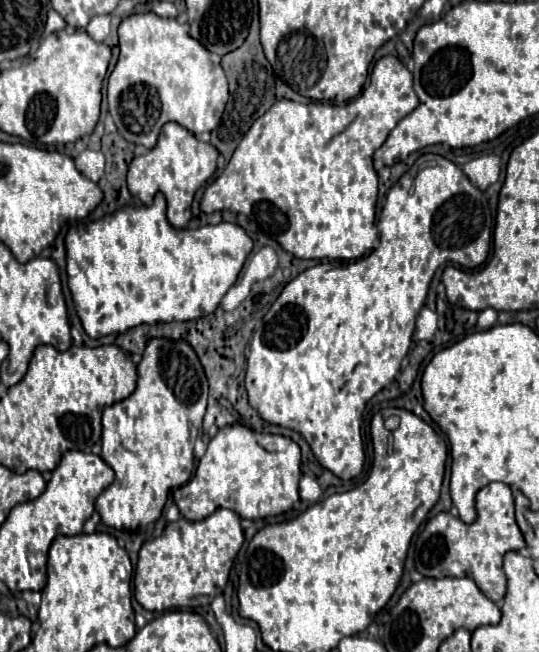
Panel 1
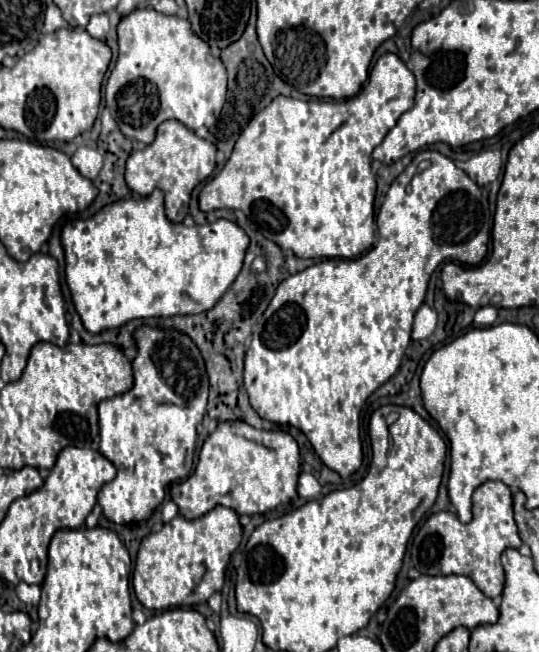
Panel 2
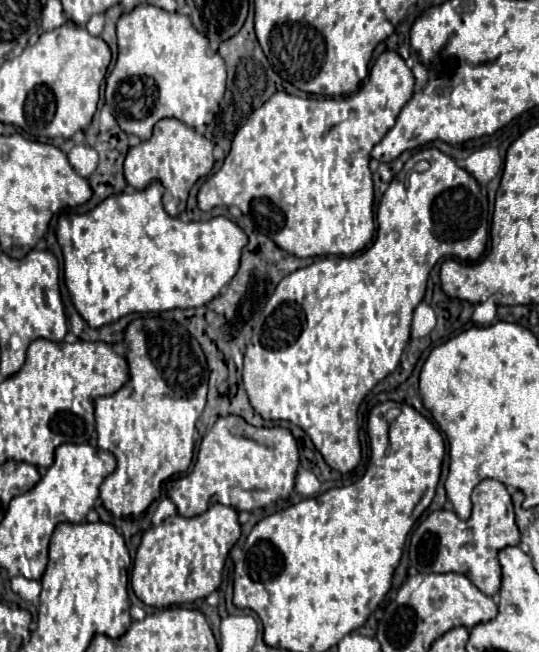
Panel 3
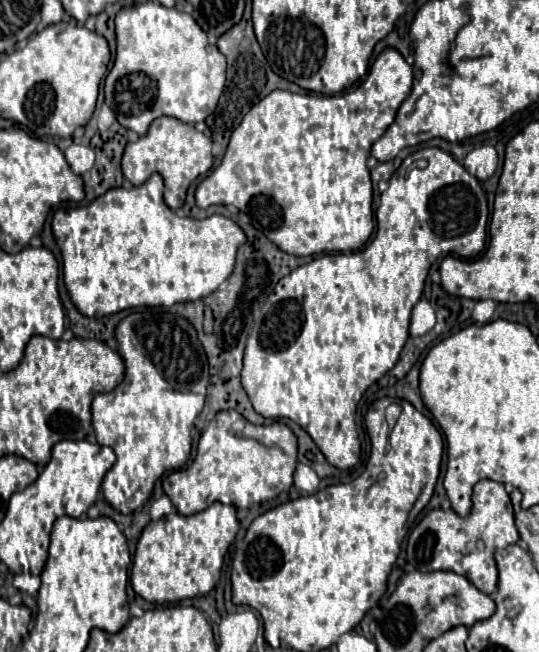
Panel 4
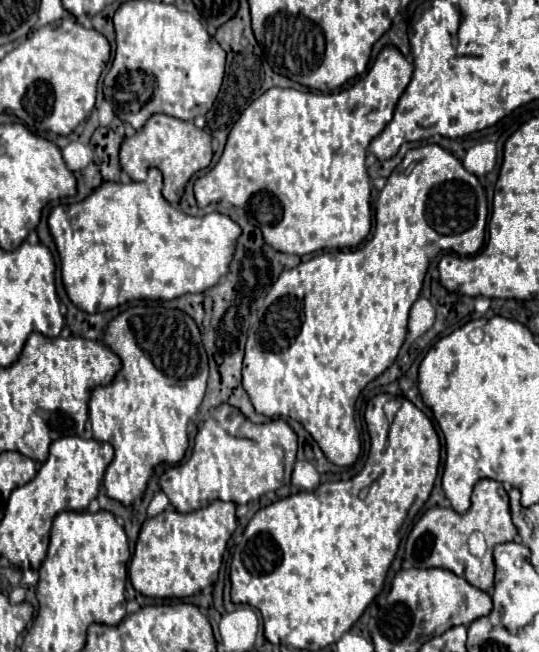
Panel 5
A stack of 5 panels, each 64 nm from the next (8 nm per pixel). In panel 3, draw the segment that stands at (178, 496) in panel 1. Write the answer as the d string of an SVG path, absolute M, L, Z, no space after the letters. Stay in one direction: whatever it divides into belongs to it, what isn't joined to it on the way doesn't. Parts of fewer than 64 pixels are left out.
M222 416L214 422L214 426L204 434L198 450L198 458L194 468L188 474L176 476L166 482L166 494L176 504L180 516L198 516L200 512L206 512L212 504L226 504L236 510L254 510L264 508L270 502L288 498L294 490L294 476L298 470L298 448L296 440L290 430L272 426L272 428L256 428L248 424L240 416Z

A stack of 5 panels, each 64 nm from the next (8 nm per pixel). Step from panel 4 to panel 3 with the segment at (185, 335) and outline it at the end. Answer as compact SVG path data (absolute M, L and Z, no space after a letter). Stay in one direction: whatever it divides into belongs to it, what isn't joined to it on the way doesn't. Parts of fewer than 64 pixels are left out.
M142 314L134 318L126 330L128 370L130 380L114 394L96 398L96 432L98 446L116 456L116 470L102 482L100 498L106 510L116 518L138 518L158 496L166 478L186 472L194 456L194 432L208 392L208 366L198 340L176 320L166 320L162 314Z

